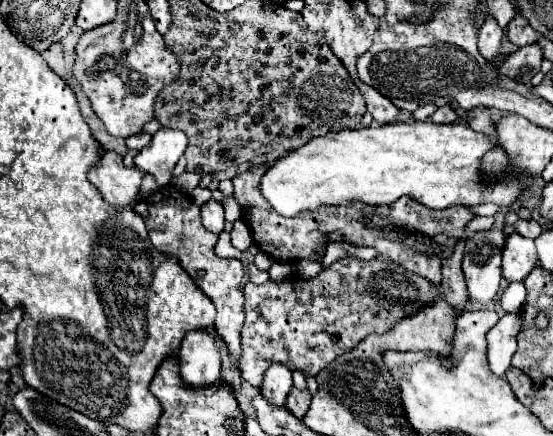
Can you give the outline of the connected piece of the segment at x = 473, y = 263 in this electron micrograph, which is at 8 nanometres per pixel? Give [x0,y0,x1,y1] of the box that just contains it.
[463,230,505,304]

